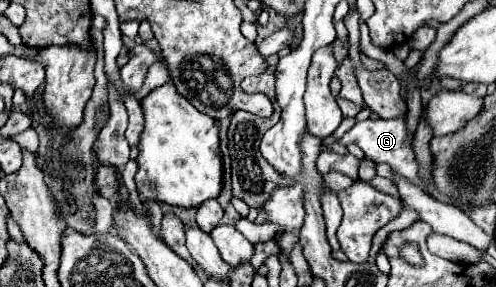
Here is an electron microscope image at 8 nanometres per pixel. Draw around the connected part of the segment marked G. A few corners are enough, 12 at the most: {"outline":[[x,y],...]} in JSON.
{"outline":[[367,119],[339,145],[365,157],[425,187],[407,143],[405,119]]}

